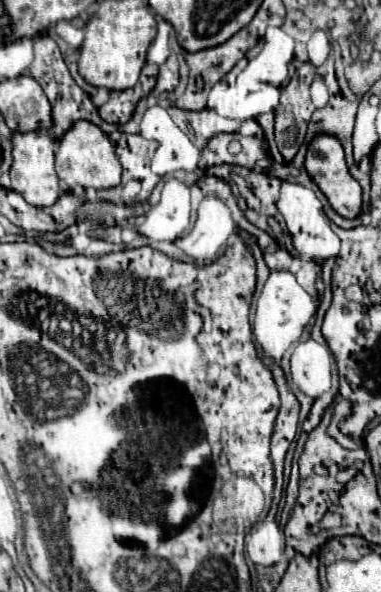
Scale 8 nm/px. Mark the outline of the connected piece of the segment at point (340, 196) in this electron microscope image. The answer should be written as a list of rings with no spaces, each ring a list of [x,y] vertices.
[[[319,135],[311,141],[305,157],[305,169],[311,177],[313,183],[321,189],[321,193],[327,197],[329,205],[345,219],[355,219],[361,213],[361,187],[359,183],[351,177],[347,165],[345,165],[345,155],[341,143],[333,135]]]

